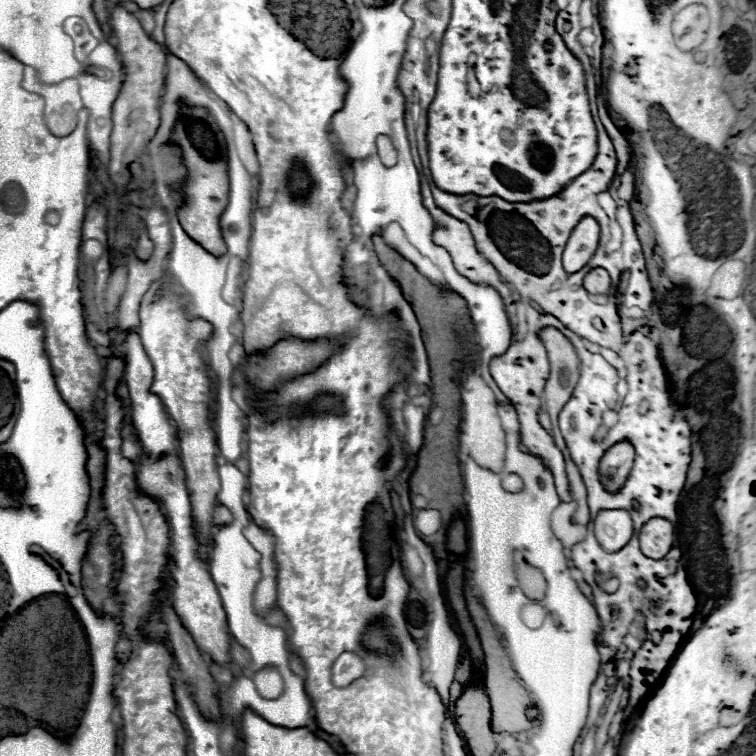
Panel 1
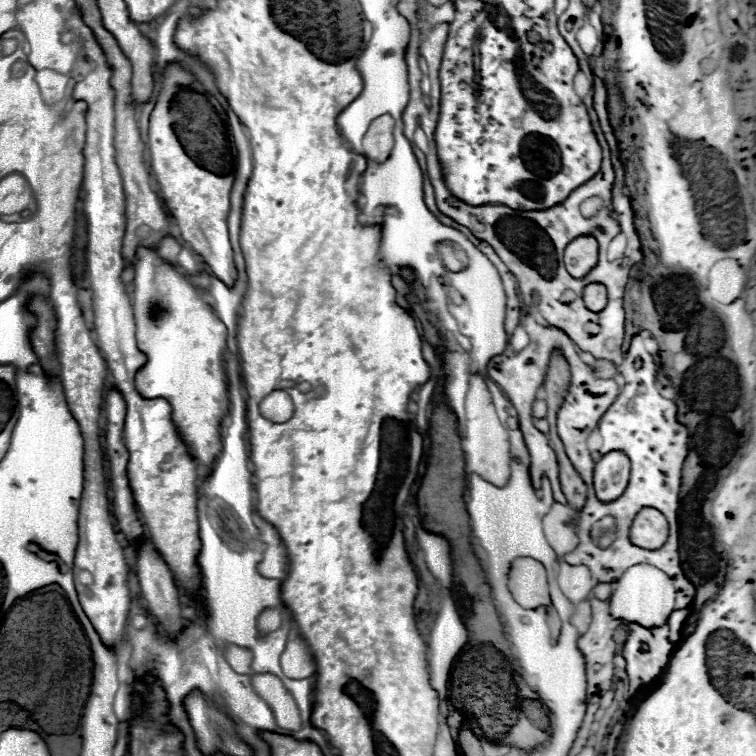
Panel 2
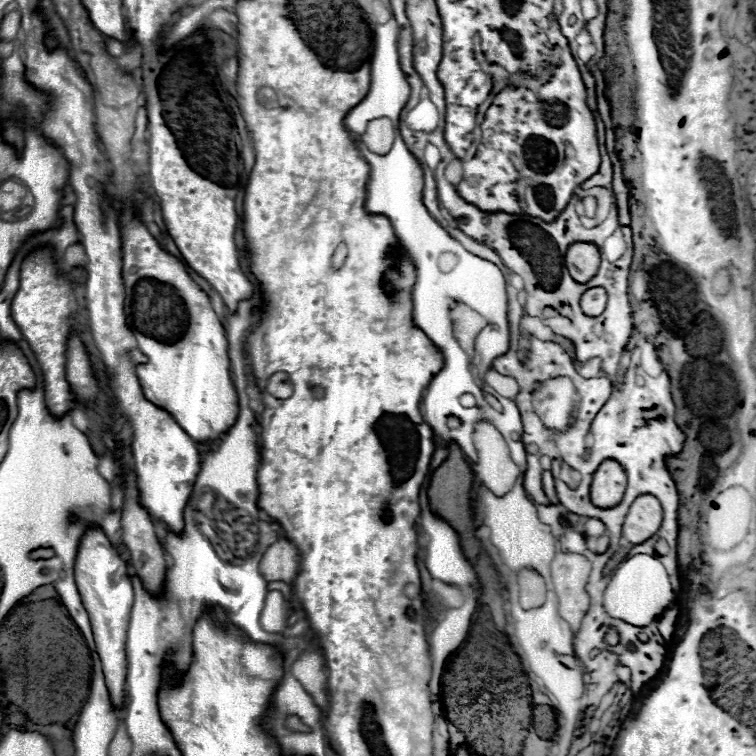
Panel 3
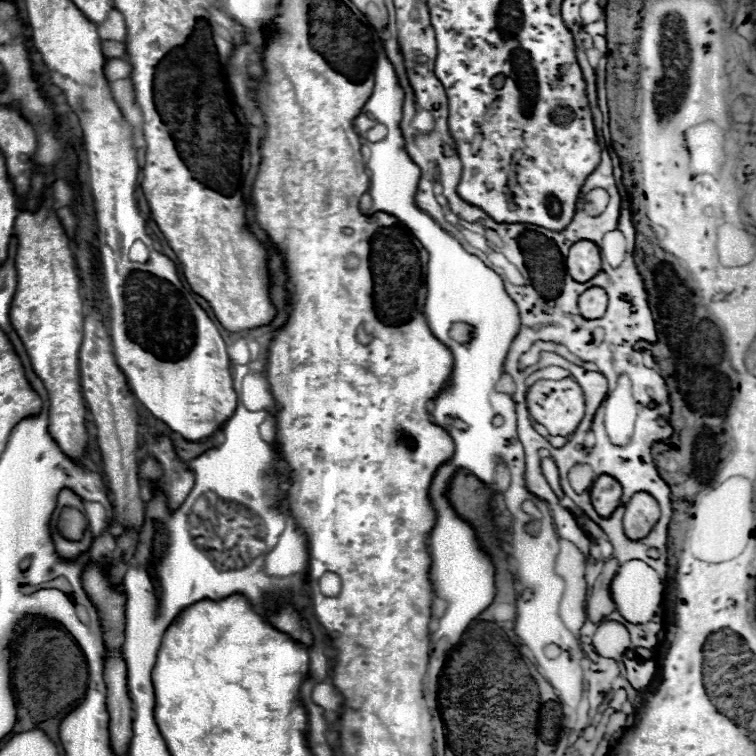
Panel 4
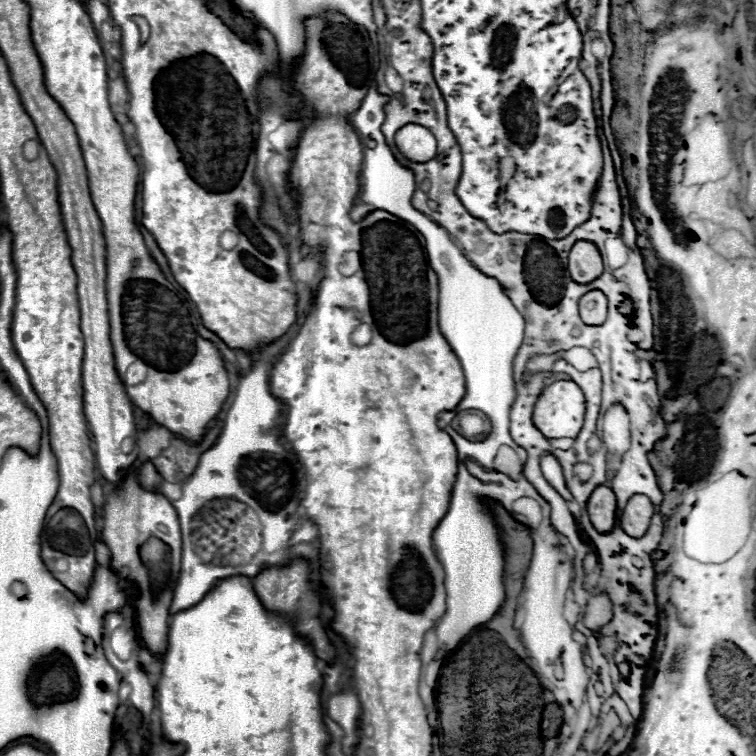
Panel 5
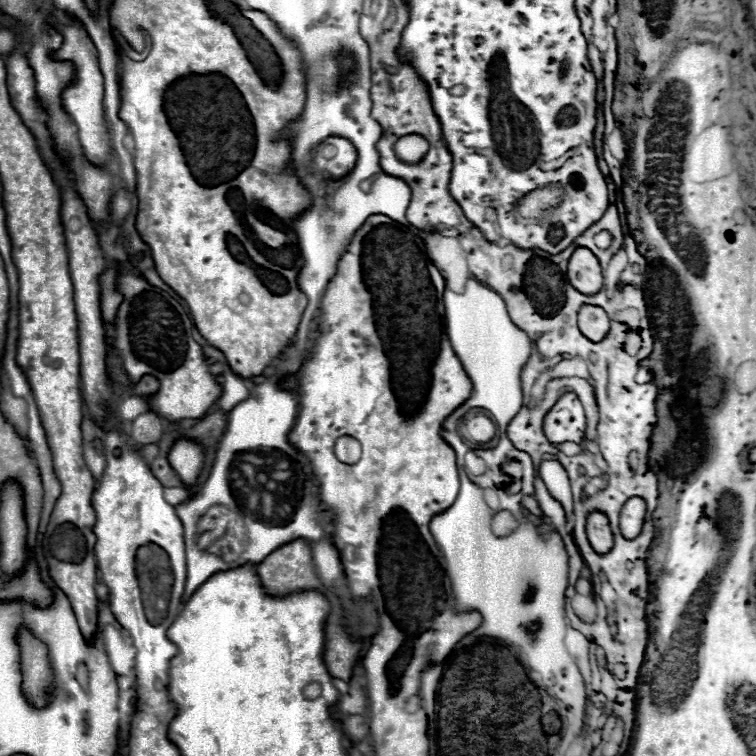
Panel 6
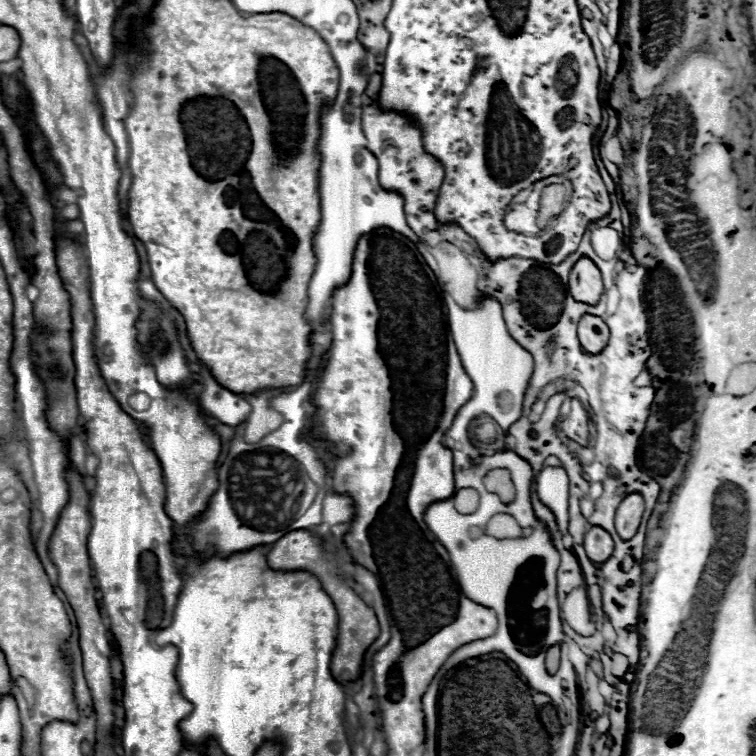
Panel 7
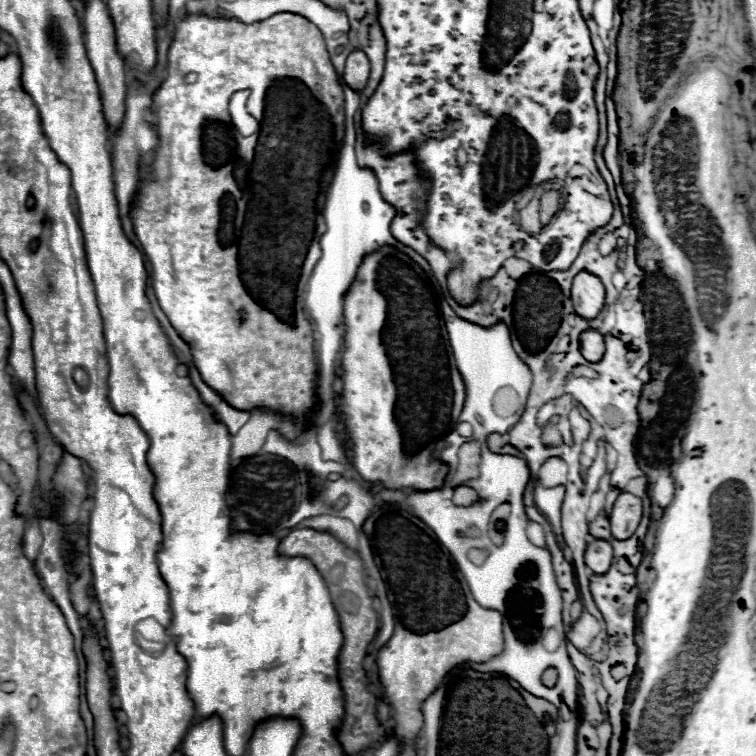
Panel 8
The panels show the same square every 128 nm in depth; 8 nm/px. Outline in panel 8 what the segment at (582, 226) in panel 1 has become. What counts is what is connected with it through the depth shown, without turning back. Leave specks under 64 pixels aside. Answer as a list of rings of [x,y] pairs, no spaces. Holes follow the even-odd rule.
[[[578,272],[572,280],[572,304],[582,318],[596,318],[604,306],[604,284],[590,272]]]

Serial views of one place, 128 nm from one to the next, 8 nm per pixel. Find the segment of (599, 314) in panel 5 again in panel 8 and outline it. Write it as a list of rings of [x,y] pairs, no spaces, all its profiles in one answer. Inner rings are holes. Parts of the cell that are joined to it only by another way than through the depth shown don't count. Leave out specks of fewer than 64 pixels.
[[[588,328],[588,332],[580,334],[580,352],[586,360],[598,362],[604,354],[604,338],[600,332]]]

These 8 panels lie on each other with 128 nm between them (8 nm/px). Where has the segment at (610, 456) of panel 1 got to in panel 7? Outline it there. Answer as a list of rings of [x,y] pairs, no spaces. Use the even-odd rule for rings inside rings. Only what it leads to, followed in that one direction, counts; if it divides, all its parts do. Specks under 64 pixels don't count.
[[[590,526],[584,536],[584,550],[592,562],[602,564],[612,556],[612,550],[614,550],[612,536],[600,526]]]

